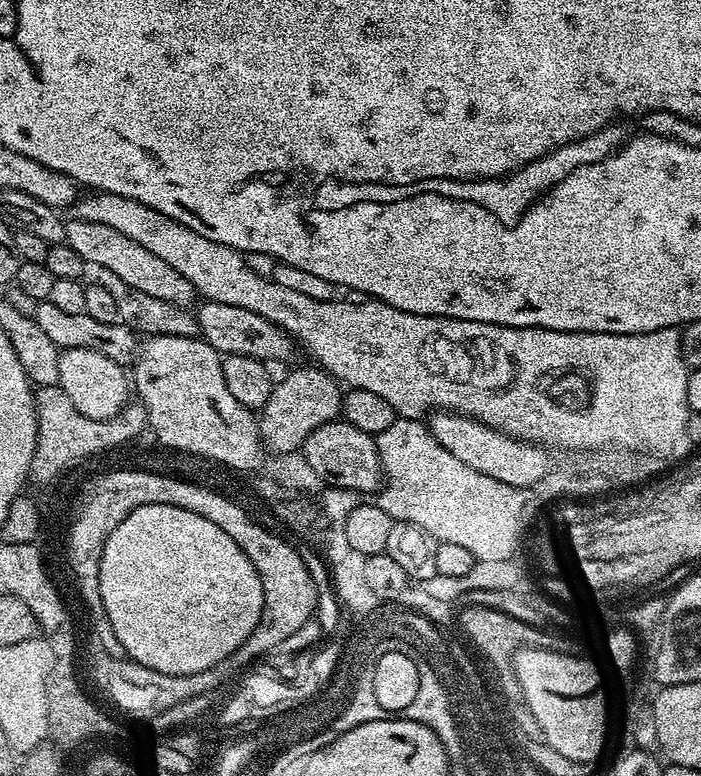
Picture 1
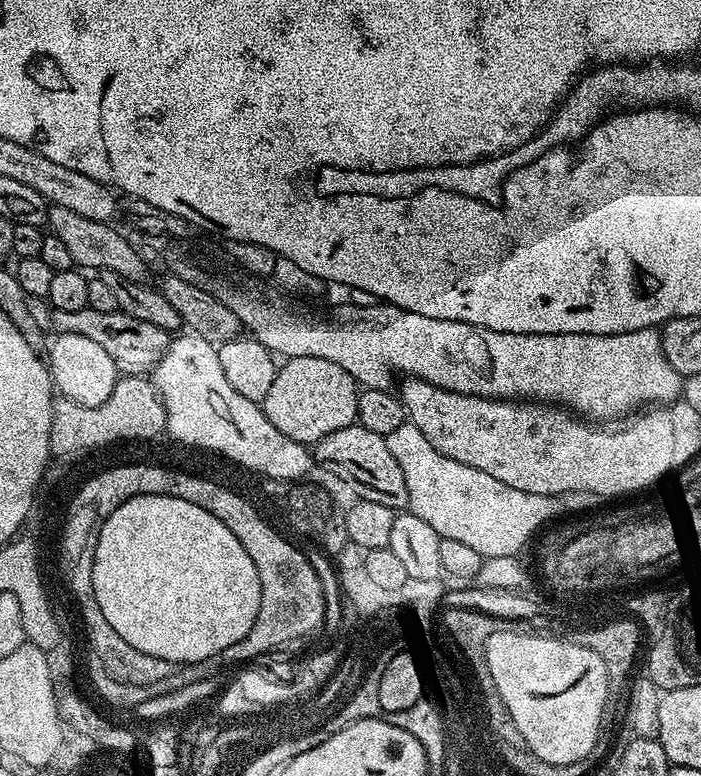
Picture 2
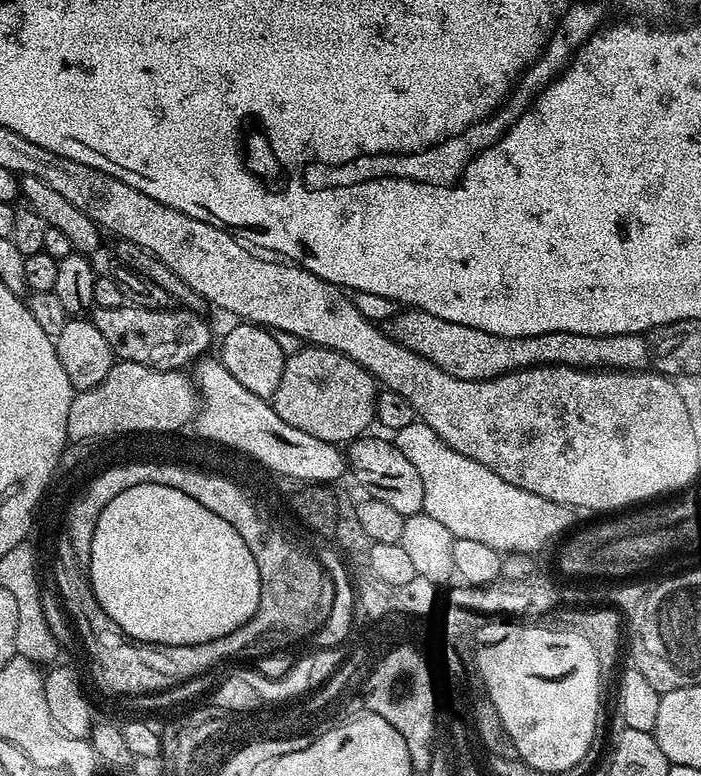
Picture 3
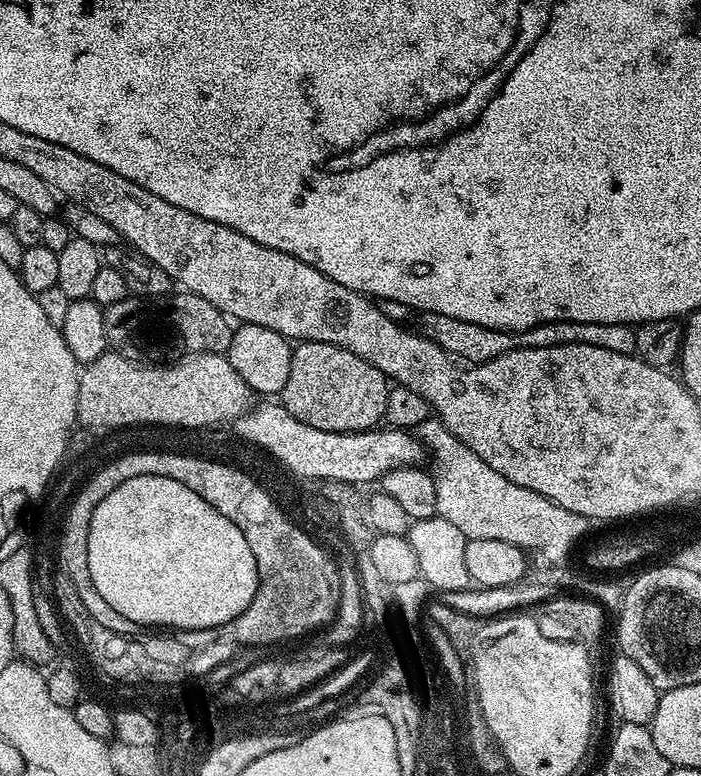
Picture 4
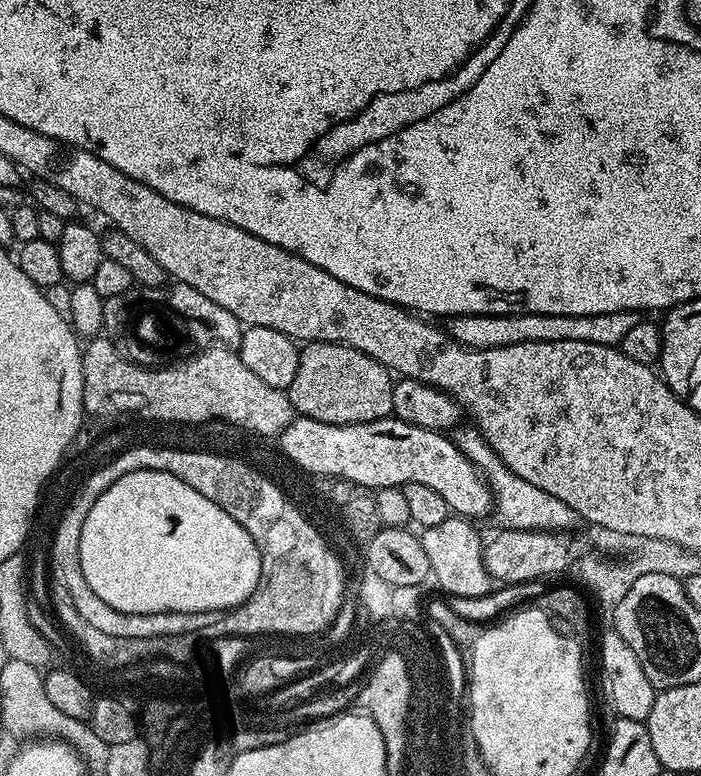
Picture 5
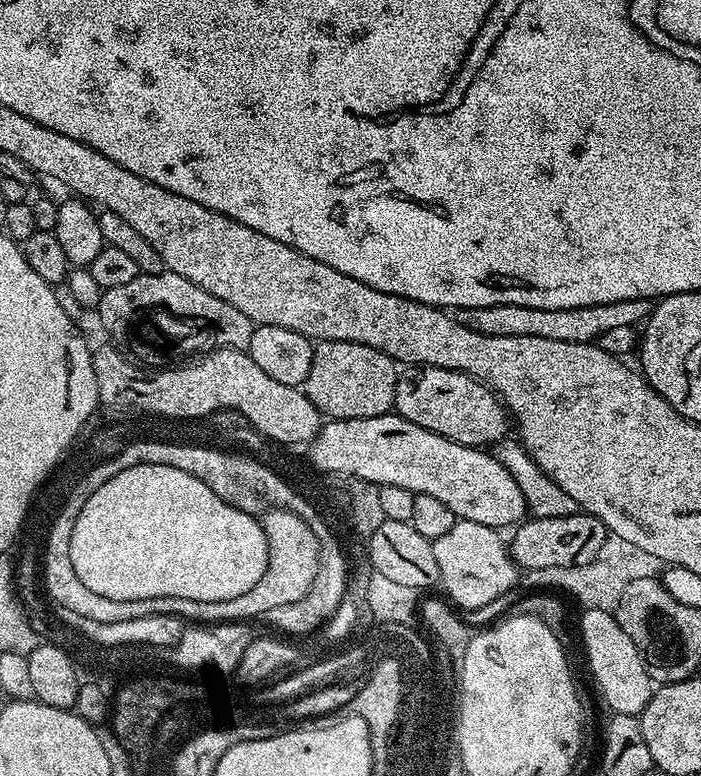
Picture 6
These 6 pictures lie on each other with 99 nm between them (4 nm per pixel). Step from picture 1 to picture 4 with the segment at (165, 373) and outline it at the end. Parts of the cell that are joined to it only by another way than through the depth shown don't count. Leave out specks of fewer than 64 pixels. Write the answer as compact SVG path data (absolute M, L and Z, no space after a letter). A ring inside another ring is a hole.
M284 405L260 409L240 424L240 432L271 448L277 456L297 472L313 476L335 476L350 484L371 484L379 481L391 468L406 468L421 463L426 449L411 431L402 428L377 427L367 432L327 432L314 430L306 422L298 422L294 414L286 416Z

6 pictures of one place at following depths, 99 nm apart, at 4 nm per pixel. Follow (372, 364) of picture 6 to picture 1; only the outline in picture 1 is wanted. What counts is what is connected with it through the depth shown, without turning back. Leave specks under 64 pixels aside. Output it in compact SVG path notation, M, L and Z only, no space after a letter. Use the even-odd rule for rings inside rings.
M319 366L296 368L277 379L270 398L258 412L260 439L269 453L281 454L304 444L304 440L318 426L340 416L341 385Z

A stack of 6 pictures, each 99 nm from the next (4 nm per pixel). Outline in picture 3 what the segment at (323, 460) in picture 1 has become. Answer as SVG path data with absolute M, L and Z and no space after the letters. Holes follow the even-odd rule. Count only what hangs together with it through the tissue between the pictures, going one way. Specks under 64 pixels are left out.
M365 434L353 440L346 448L346 464L353 472L355 483L370 486L371 499L386 502L386 506L394 506L398 514L413 516L424 511L424 491L422 478L418 478L418 470L414 470L414 462L398 450L391 439L379 440L373 434Z

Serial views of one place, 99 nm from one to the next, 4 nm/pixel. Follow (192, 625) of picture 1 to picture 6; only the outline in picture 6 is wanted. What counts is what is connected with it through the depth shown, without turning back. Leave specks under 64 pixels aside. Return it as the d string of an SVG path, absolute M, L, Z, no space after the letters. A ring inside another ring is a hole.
M139 464L122 470L122 474L114 474L110 482L102 482L94 494L82 506L82 514L74 522L74 534L70 538L70 562L76 563L76 570L83 576L86 584L95 588L95 592L103 592L112 600L145 600L163 596L165 601L170 598L198 598L198 602L222 602L230 598L238 598L238 594L246 594L262 578L268 568L267 540L260 534L259 528L248 517L241 516L213 496L210 486L206 482L198 482L194 474L186 474L186 470L174 470L174 466L150 466Z

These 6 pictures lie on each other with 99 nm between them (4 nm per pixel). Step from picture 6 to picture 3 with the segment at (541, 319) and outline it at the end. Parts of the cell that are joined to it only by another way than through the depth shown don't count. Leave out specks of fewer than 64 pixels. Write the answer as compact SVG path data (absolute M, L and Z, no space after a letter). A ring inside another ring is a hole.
M418 308L400 310L392 320L390 335L402 346L414 350L414 354L422 354L422 358L446 370L446 374L454 374L463 380L493 380L504 372L530 368L533 364L568 364L572 368L597 370L640 370L649 363L648 345L643 335L587 336L551 332L511 340L498 334L486 334L486 330L474 330L474 326L446 322Z

